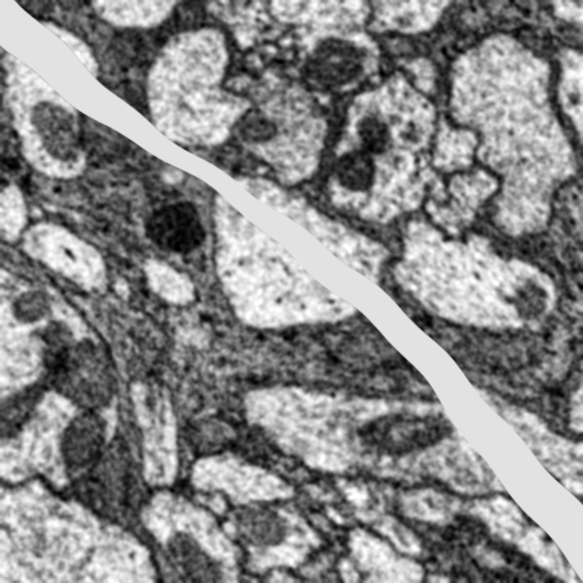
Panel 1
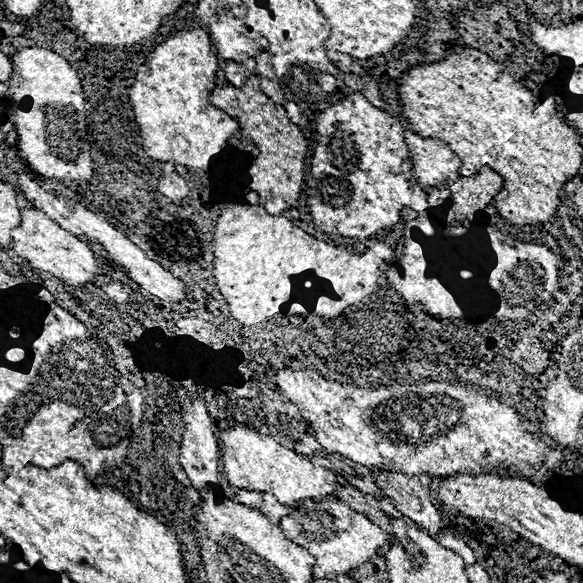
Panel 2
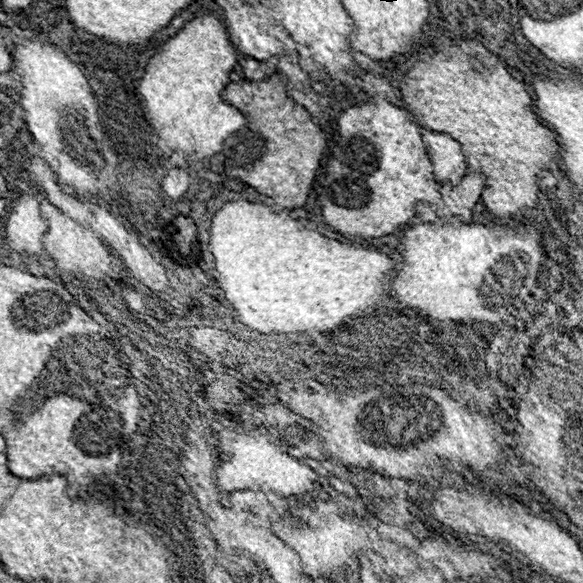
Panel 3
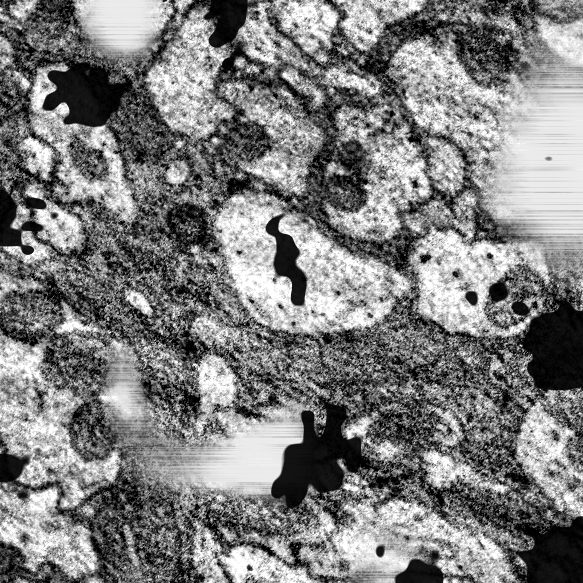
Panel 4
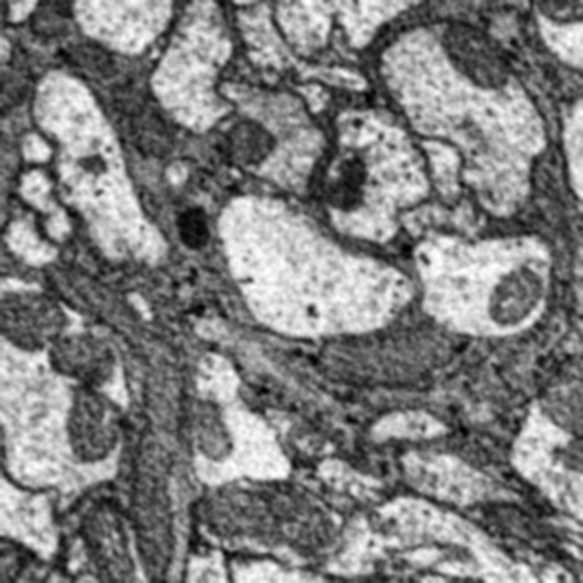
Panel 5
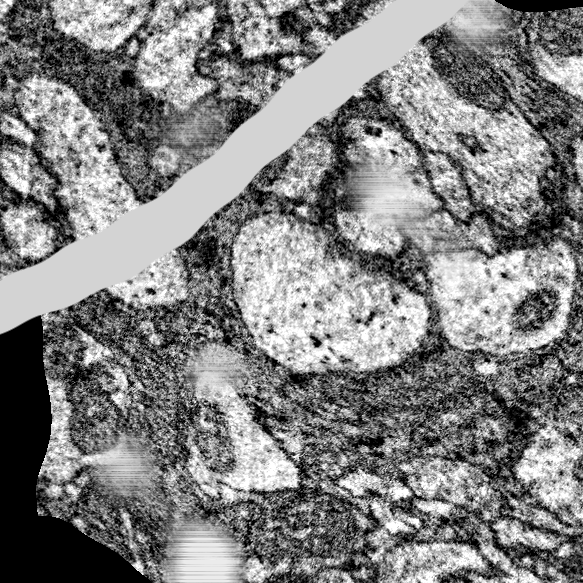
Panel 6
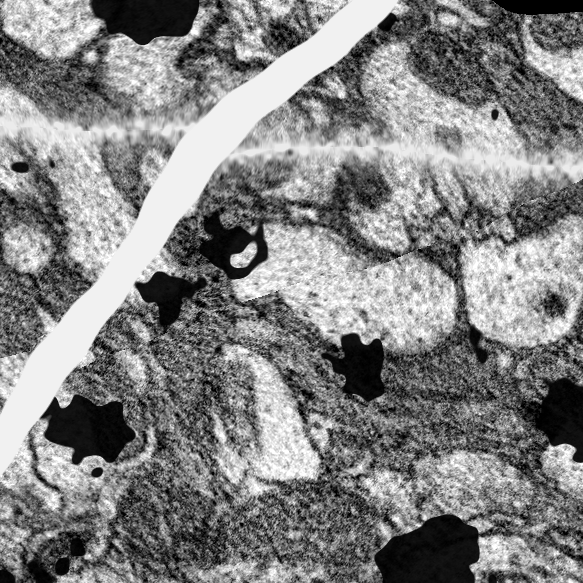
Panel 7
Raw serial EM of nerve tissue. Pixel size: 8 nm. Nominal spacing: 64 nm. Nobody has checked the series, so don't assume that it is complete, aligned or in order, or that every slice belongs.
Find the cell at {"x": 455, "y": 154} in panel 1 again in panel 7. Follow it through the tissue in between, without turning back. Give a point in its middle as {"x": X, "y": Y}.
{"x": 450, "y": 191}

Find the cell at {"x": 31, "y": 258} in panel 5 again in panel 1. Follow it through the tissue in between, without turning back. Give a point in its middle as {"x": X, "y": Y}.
{"x": 9, "y": 214}

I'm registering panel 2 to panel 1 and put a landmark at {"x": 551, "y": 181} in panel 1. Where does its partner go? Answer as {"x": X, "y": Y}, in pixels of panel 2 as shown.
{"x": 561, "y": 180}

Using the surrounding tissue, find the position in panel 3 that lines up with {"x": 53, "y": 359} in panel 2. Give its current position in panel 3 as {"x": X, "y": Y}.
{"x": 62, "y": 354}

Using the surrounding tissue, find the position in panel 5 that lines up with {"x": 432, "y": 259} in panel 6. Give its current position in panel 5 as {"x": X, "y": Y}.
{"x": 421, "y": 246}

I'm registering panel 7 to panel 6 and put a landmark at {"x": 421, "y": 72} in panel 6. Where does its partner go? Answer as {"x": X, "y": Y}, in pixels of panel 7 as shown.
{"x": 406, "y": 74}

